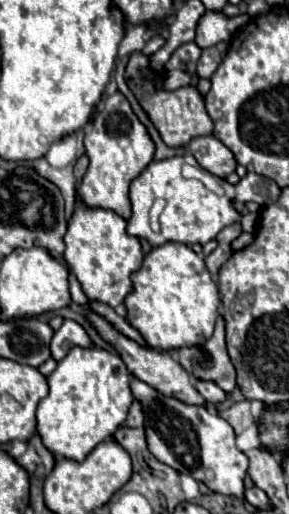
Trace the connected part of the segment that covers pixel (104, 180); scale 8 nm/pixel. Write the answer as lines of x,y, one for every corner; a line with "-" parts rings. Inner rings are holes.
116,92
104,100
104,108
92,120
92,128
84,138
84,146
90,158
90,166
80,184
80,198
84,198
86,206
108,208
122,218
130,218
130,182
136,178
136,174
140,174
140,170
144,170
144,166
152,162
156,146
122,92

